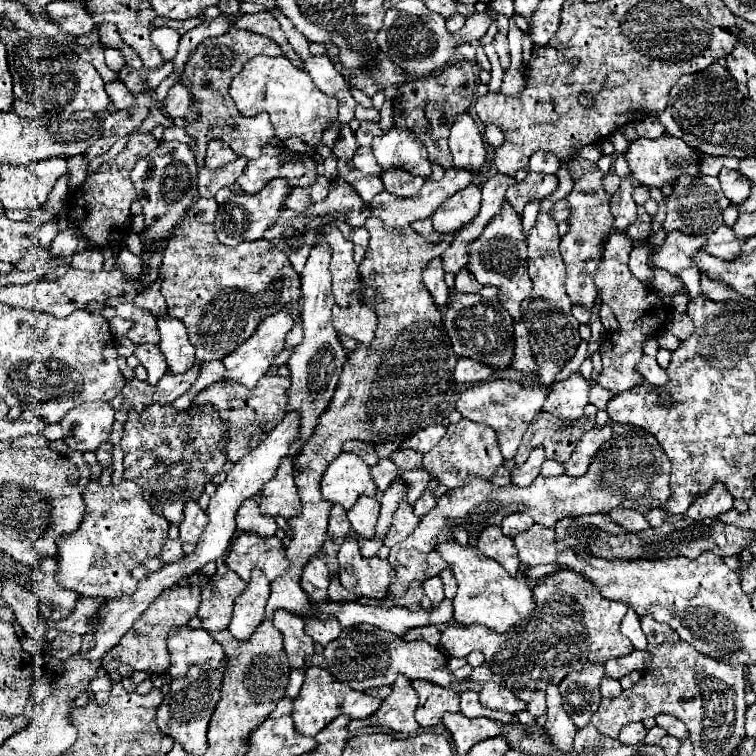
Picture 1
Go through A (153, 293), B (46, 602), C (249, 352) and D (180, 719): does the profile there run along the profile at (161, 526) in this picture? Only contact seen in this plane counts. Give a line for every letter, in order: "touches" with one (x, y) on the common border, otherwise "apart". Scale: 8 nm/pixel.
A: apart
B: touches (58, 580)
C: apart
D: apart

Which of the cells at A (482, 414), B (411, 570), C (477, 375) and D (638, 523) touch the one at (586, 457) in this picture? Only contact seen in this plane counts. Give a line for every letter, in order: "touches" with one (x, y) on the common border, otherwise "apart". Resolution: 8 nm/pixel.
A: apart
B: touches (595, 456)
C: apart
D: apart

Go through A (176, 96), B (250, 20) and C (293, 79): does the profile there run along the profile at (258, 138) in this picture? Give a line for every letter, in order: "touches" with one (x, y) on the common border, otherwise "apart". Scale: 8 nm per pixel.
A: touches (191, 95)
B: touches (262, 35)
C: touches (234, 102)

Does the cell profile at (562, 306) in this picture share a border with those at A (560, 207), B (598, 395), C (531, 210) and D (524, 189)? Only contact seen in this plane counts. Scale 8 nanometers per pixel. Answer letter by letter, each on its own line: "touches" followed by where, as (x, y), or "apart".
A: touches (552, 208)
B: apart
C: touches (536, 220)
D: touches (554, 190)

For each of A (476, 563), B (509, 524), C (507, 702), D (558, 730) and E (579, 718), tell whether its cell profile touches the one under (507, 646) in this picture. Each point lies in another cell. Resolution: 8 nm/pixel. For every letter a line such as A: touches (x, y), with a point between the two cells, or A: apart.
A: touches (507, 629)
B: apart
C: touches (506, 686)
D: touches (550, 683)
E: touches (581, 668)

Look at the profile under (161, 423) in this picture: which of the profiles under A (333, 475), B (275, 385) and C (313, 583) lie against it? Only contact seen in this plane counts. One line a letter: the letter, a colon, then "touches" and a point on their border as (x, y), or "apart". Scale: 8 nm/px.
A: apart
B: touches (220, 417)
C: apart

